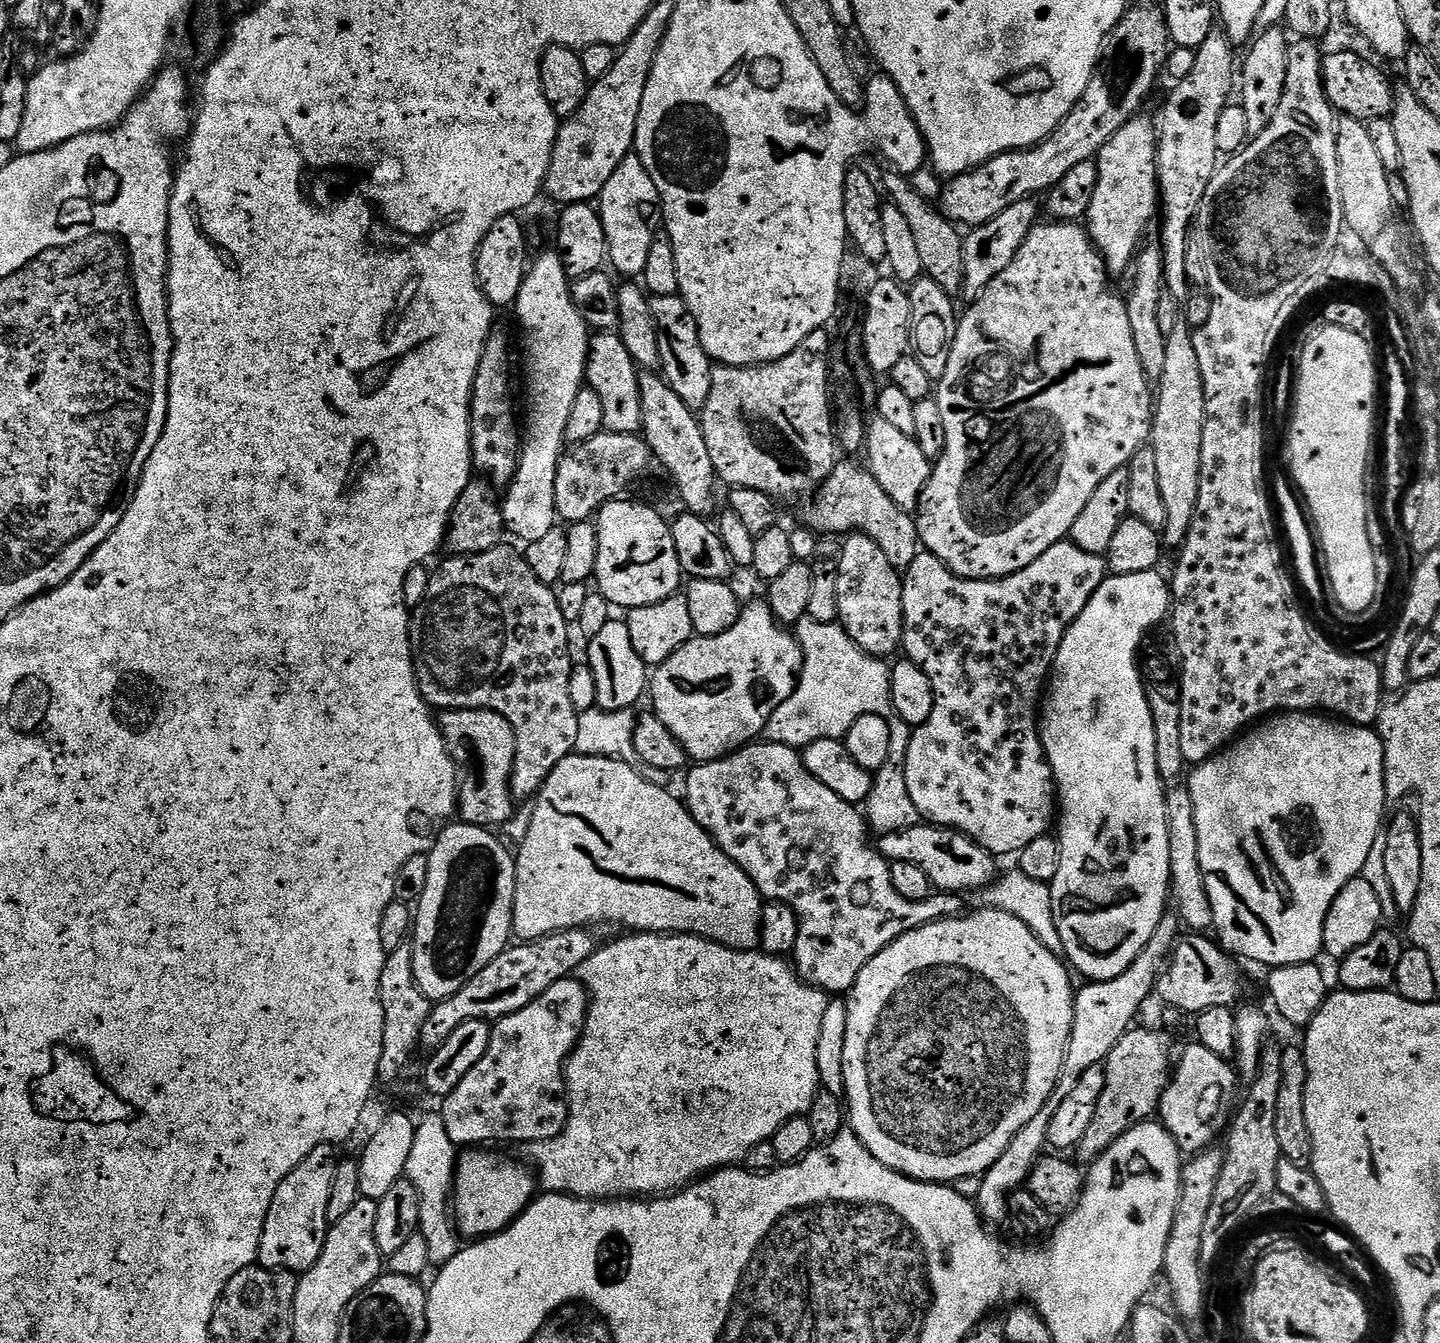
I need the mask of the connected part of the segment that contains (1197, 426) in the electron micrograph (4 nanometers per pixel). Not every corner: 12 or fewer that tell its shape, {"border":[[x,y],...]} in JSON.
{"border":[[1183,316],[1167,336],[1150,446],[1179,550],[1198,506],[1206,398]]}

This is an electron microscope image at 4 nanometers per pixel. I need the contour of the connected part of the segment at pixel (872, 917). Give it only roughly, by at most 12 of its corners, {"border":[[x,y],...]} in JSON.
{"border":[[753,742],[687,769],[688,813],[851,993],[965,897],[894,890],[865,813]]}

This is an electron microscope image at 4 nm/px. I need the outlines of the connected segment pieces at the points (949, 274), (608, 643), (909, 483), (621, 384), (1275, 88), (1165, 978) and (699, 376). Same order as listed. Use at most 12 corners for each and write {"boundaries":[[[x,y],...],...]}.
{"boundaries":[[[882,179],[902,210],[924,276],[964,287],[964,236],[911,179]],[[623,619],[588,641],[596,707],[632,708],[650,684]],[[876,418],[866,467],[903,510],[915,513],[933,461],[915,436]],[[615,331],[588,342],[607,431],[641,431],[640,378]],[[1268,26],[1238,72],[1249,137],[1262,134],[1286,90],[1289,33]],[[1188,934],[1158,981],[1170,1007],[1232,1008],[1239,963]],[[652,296],[664,381],[699,410],[713,361],[683,296]]]}

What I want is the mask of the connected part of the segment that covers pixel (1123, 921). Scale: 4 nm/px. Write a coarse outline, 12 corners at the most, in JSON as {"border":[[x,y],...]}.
{"border":[[1159,571],[1109,575],[1038,731],[1063,955],[1117,980],[1170,904],[1165,781],[1136,651]]}

